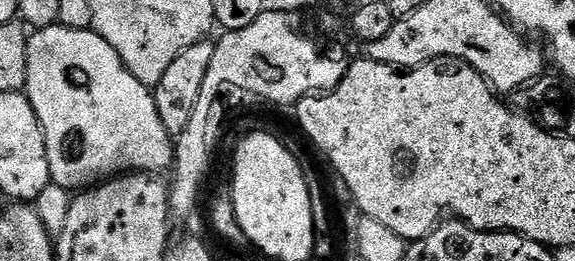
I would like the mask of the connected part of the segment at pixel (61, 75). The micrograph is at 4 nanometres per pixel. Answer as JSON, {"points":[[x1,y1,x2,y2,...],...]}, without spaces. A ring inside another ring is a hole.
{"points":[[57,23,49,25,47,29,39,29,29,34,30,42,28,43,28,79,24,90,26,98,32,103,36,115,40,119,40,127,44,131,46,140,46,150,48,151,48,167,50,168,50,180,55,186,59,185,62,189,74,189,73,191,85,191,107,179,113,179,119,175,129,175,133,172,148,173,151,175,161,174,161,169,169,170,174,164,174,141,164,123,160,123,160,111,156,111,154,94,151,86,140,83,128,67,112,51,112,46,108,44,108,39,104,39,93,29,76,31,69,29]]}

